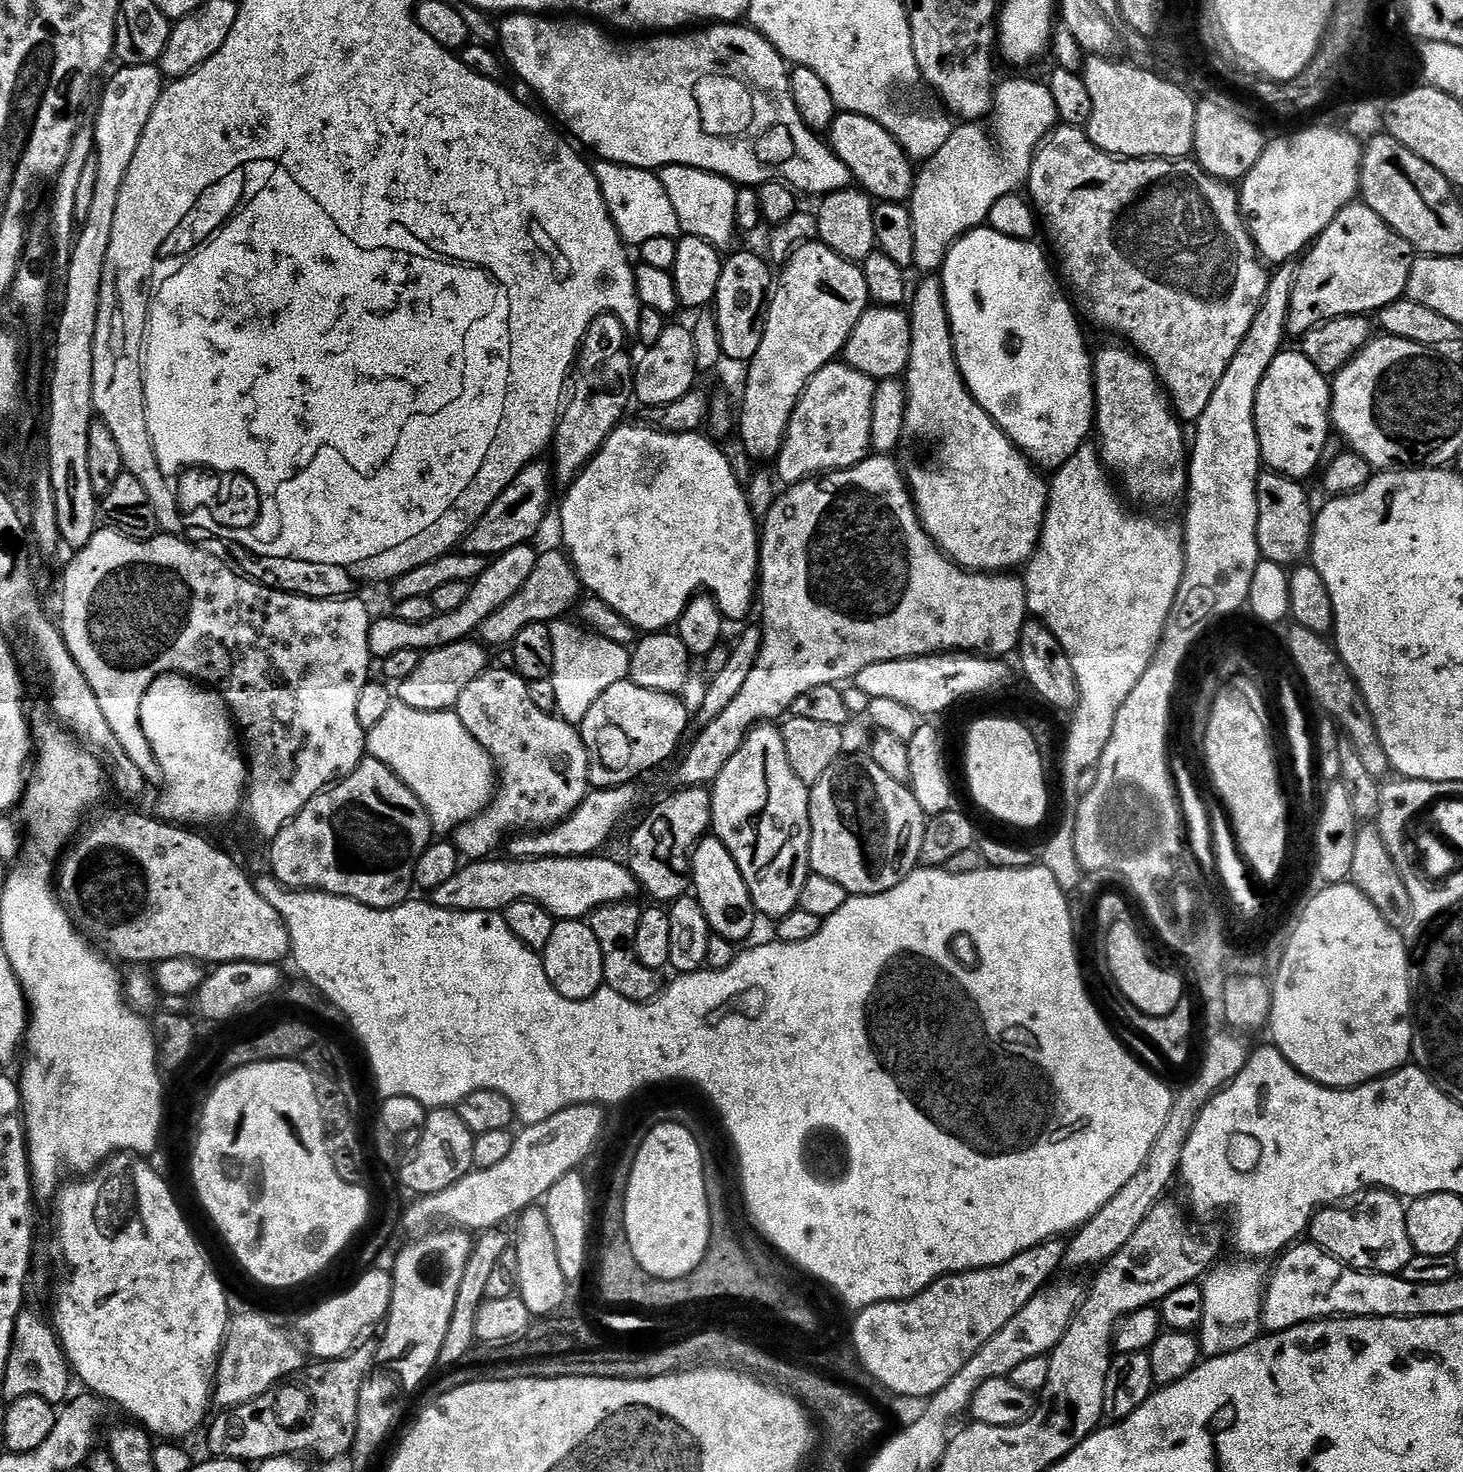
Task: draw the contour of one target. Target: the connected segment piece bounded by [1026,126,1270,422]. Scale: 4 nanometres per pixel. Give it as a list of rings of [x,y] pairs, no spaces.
[[[1060,126],[1037,148],[1036,156],[1032,160],[1032,169],[1028,175],[1026,192],[1035,211],[1041,217],[1044,215],[1052,223],[1052,232],[1057,236],[1056,252],[1064,263],[1065,278],[1088,299],[1088,304],[1092,307],[1093,314],[1100,319],[1101,326],[1117,332],[1122,339],[1129,340],[1129,342],[1124,342],[1131,345],[1152,365],[1163,387],[1170,393],[1170,403],[1175,415],[1181,421],[1199,420],[1202,410],[1206,410],[1206,405],[1210,402],[1210,394],[1214,394],[1218,382],[1222,382],[1222,374],[1226,374],[1226,366],[1230,366],[1234,354],[1238,354],[1238,346],[1242,346],[1242,338],[1246,338],[1246,330],[1250,330],[1254,322],[1254,314],[1258,314],[1270,279],[1269,269],[1258,259],[1256,246],[1252,242],[1247,224],[1244,223],[1244,217],[1240,214],[1237,189],[1227,183],[1212,179],[1199,164],[1191,159],[1117,158],[1108,155],[1101,148],[1095,148],[1084,128]]]

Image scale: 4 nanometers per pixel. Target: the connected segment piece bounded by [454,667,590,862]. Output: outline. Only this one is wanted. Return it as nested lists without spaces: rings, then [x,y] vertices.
[[[493,667],[483,672],[466,690],[462,690],[462,698],[458,698],[455,711],[462,718],[462,726],[482,745],[494,761],[498,773],[498,787],[492,797],[491,804],[469,824],[462,825],[454,833],[454,843],[461,857],[475,862],[491,857],[496,847],[503,845],[506,838],[525,830],[543,830],[552,828],[565,820],[577,806],[587,798],[590,791],[588,778],[588,751],[584,740],[580,737],[577,725],[551,711],[543,712],[532,701],[528,693],[529,681],[522,679],[514,670],[507,667]]]

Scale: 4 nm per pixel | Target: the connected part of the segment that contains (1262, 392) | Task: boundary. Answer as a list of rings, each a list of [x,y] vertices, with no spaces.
[[[1282,350],[1270,362],[1270,370],[1266,370],[1266,378],[1258,386],[1256,399],[1256,433],[1260,443],[1260,459],[1271,471],[1289,476],[1291,480],[1307,481],[1307,476],[1321,467],[1325,459],[1324,447],[1330,436],[1330,413],[1332,410],[1332,390],[1329,377],[1323,376],[1316,369],[1314,362],[1304,356],[1303,351],[1288,352]]]

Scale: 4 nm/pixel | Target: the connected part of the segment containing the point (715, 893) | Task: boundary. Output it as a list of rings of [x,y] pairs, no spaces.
[[[714,834],[705,835],[704,839],[692,849],[691,887],[694,889],[696,901],[708,919],[713,933],[733,942],[741,942],[756,928],[758,913],[752,905],[750,890],[742,878],[742,870],[738,870],[738,862],[730,858],[730,850],[722,846],[722,842]]]

